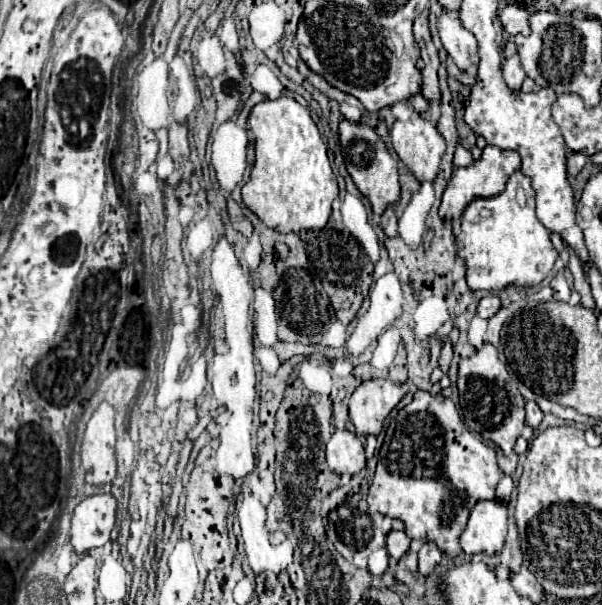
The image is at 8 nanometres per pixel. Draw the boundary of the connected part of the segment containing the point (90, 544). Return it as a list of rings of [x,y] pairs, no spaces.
[[[111,494],[85,498],[73,512],[71,546],[77,554],[87,554],[109,542],[117,518],[117,500]]]

